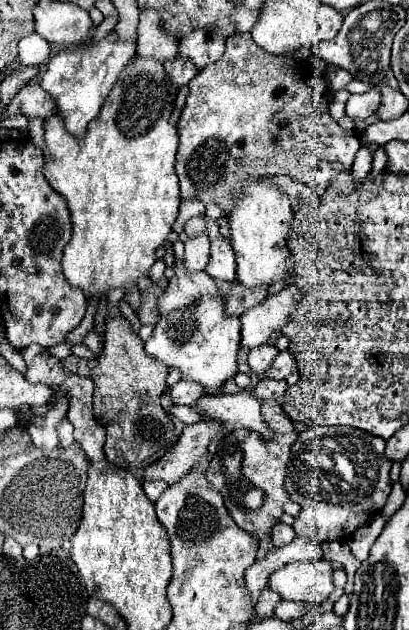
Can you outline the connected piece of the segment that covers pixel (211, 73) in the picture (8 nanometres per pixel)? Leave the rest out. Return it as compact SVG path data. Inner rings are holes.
M235 33L231 37L227 37L227 43L225 43L225 55L205 67L203 71L199 71L191 81L189 81L189 95L187 95L187 103L183 107L183 113L181 113L181 119L179 119L179 151L177 151L177 161L175 161L175 173L179 177L179 191L181 191L181 199L183 201L191 201L191 199L199 199L201 203L209 205L209 203L217 203L221 207L223 213L229 213L235 205L235 195L239 193L239 189L243 187L243 179L253 179L253 177L261 177L261 175L289 175L291 179L299 181L299 183L305 183L307 187L311 187L317 195L321 195L327 185L331 183L333 177L337 177L337 173L341 171L349 171L353 161L355 161L355 155L361 147L359 139L351 133L347 133L345 129L341 129L333 117L329 115L327 111L327 105L329 105L329 91L327 91L327 85L325 85L325 79L323 75L305 75L301 69L291 69L291 57L273 57L269 53L265 53L259 45L255 45L255 41L251 39L251 33Z

